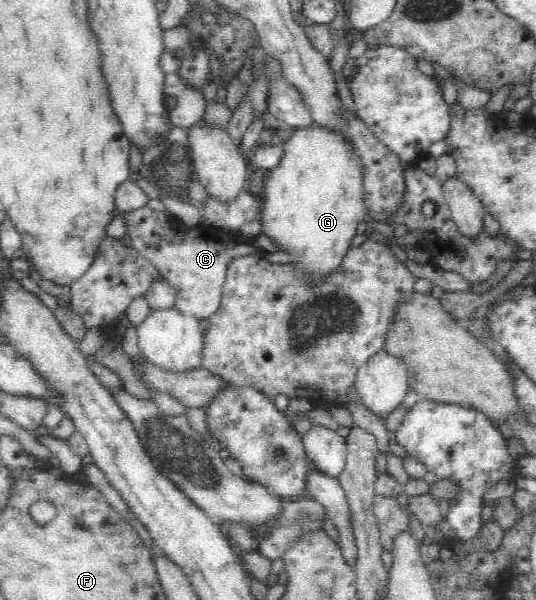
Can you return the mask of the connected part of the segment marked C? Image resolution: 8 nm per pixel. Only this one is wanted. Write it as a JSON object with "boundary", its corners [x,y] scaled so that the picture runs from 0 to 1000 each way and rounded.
{"boundary":[[[278,345],[226,355],[226,360],[235,370],[244,412],[285,438],[300,460],[326,478],[330,497],[325,512],[369,532],[388,532],[409,517],[431,435],[489,417],[442,387],[401,387],[394,380],[368,377],[356,378],[356,385],[345,390],[345,377],[323,380],[323,362],[313,363],[313,357]]]}

